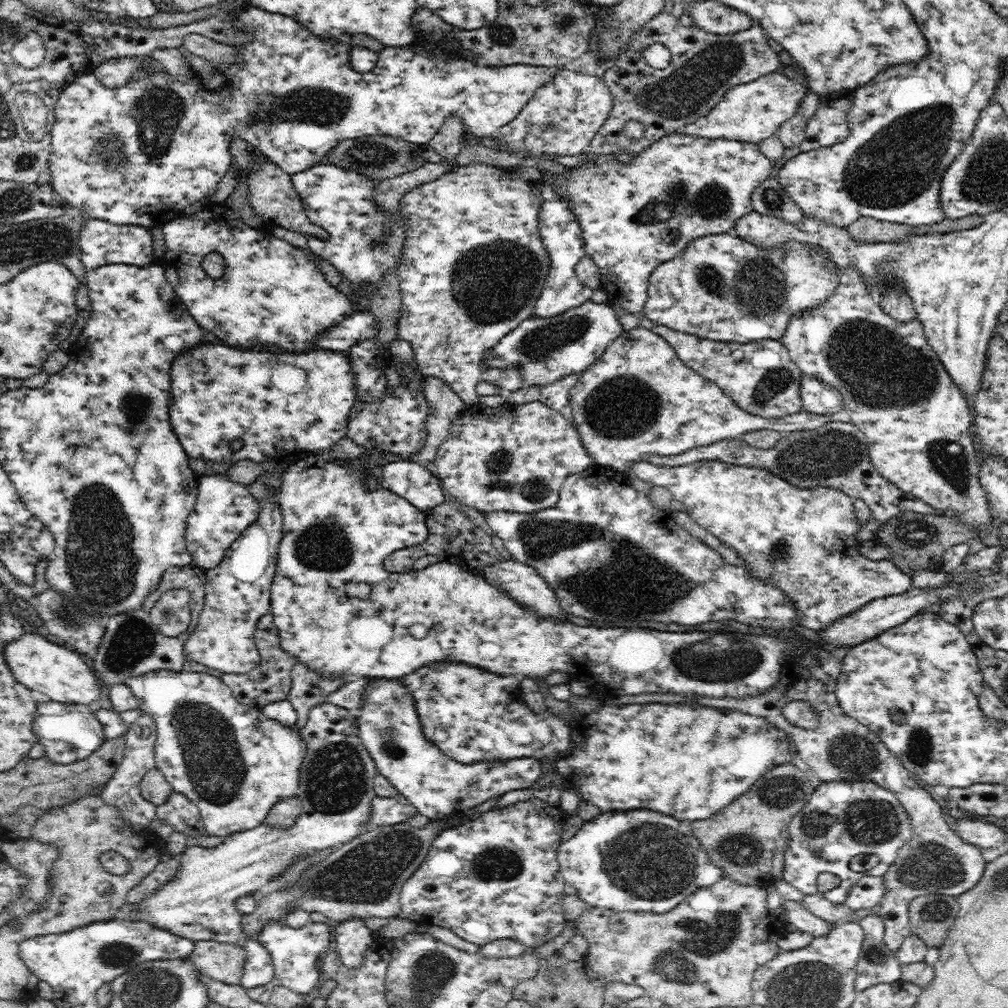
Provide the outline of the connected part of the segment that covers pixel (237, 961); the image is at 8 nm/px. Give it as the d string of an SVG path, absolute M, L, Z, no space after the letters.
M196 940L188 959L203 975L237 985L245 971L246 949L234 943Z

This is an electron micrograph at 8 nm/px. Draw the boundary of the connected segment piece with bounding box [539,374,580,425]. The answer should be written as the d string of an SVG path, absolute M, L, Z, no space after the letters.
M568 374L556 382L545 384L539 387L539 401L559 412L564 418L573 424L573 417L569 414L571 404L569 401L569 392L571 388L578 382L579 374Z

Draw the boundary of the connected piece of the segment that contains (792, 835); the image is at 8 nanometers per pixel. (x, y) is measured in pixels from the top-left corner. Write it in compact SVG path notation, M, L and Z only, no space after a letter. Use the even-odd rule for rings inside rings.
M834 780L819 783L815 787L810 800L806 806L796 813L786 830L787 848L784 852L785 868L783 872L783 883L797 888L803 895L816 894L818 886L816 880L822 872L830 872L840 878L840 884L822 893L831 903L842 904L848 898L850 888L857 880L866 875L884 876L886 871L898 857L899 850L913 835L910 815L905 811L902 803L897 799L894 792L872 782L862 780L852 782L851 780ZM857 854L876 855L880 860L870 871L852 871L850 861Z

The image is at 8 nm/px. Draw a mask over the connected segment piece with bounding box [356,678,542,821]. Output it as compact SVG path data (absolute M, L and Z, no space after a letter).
M401 678L370 679L372 679L372 684L366 688L364 702L360 704L362 705L362 716L356 718L356 735L360 737L361 743L372 755L378 772L384 775L400 794L420 810L420 814L433 821L443 819L454 812L464 812L472 806L478 806L492 796L500 796L504 792L518 790L518 788L530 788L540 778L540 774L542 774L540 762L532 760L532 758L528 758L526 762L524 760L506 760L506 762L492 762L492 764L458 764L458 762L454 762L424 736L412 693L403 685Z

